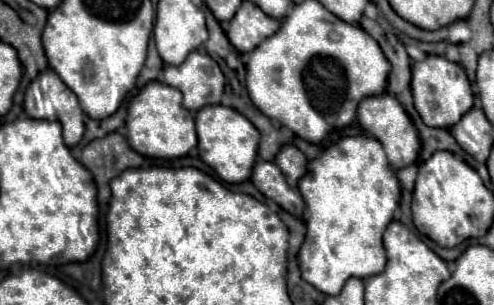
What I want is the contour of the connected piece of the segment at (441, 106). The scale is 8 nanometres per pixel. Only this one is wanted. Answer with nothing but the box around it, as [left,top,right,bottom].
[412,56,474,128]

